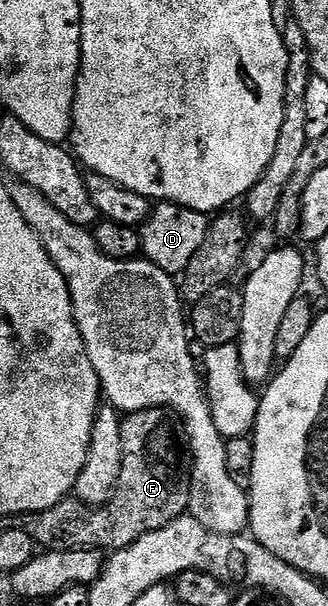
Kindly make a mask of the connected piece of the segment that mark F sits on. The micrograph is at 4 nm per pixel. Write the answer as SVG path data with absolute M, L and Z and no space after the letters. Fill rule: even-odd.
M163 408L128 413L121 422L123 462L117 479L117 491L100 506L66 498L42 512L25 513L23 527L27 534L31 534L34 545L47 552L87 548L112 554L120 548L131 546L143 538L143 534L163 530L163 526L186 515L189 511L190 473L177 469L181 448L183 452L183 436L175 420L173 425L172 419L174 417Z

